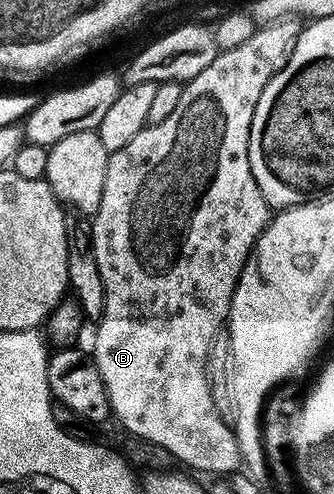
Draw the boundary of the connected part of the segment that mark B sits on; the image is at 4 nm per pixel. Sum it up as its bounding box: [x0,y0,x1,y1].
[90,19,301,475]

